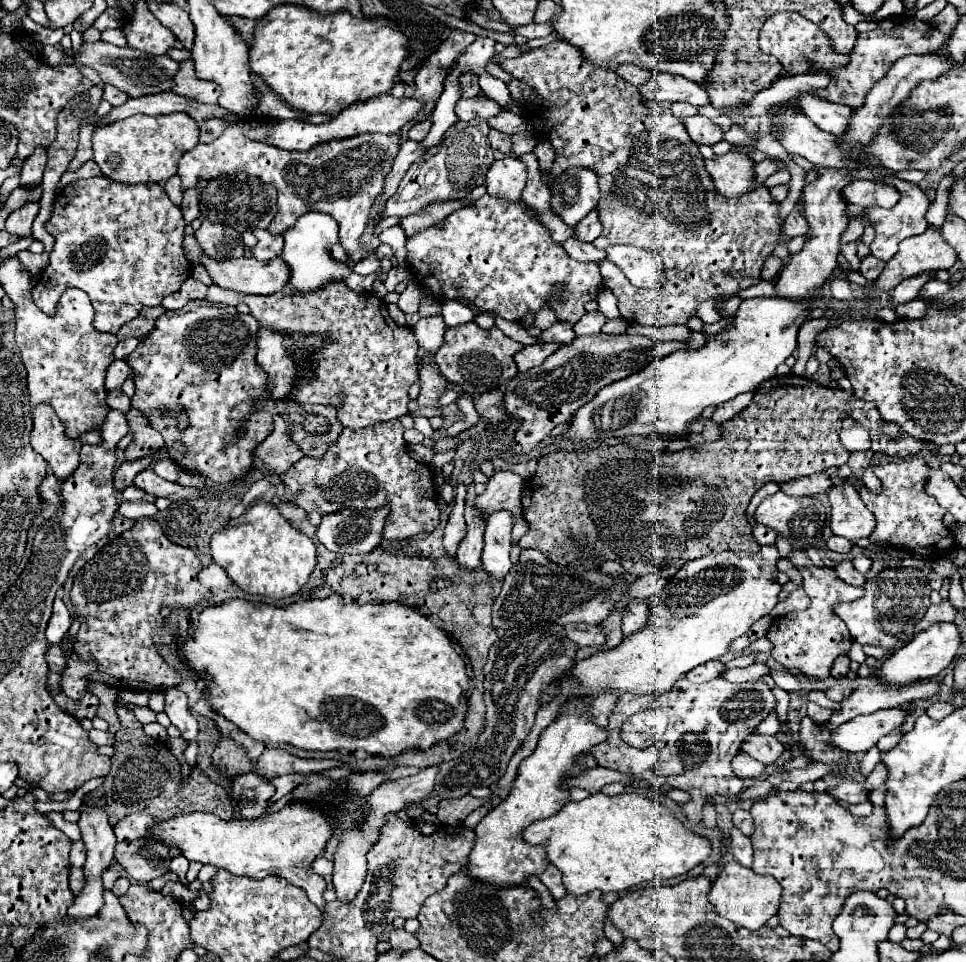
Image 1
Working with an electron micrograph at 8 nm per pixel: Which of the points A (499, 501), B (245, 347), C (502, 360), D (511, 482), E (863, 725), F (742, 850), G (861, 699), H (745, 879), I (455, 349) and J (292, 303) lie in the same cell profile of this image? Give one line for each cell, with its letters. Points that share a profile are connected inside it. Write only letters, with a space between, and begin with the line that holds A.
A D
B
C I
E
F
G
H
J

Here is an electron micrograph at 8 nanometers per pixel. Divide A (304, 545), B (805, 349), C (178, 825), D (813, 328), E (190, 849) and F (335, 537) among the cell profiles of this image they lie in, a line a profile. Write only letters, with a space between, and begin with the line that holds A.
A
B D
C E
F

